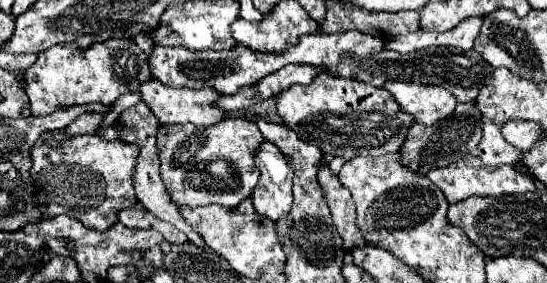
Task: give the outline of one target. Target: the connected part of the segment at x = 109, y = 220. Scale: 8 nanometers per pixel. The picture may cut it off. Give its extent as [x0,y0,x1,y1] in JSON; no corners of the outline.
[31,135,139,231]

